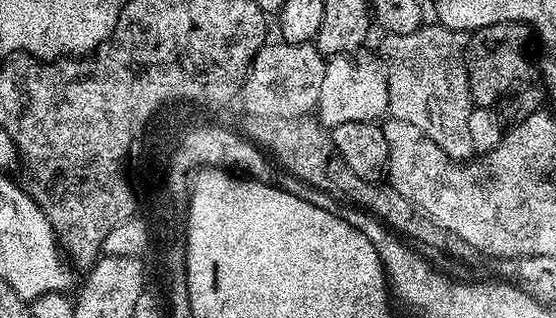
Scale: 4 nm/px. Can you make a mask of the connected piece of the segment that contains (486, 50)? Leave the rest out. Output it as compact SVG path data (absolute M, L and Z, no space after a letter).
M523 23L481 24L469 36L466 58L468 82L470 95L477 106L495 106L505 95L525 84L524 76L528 73L528 37L530 38L529 26Z

